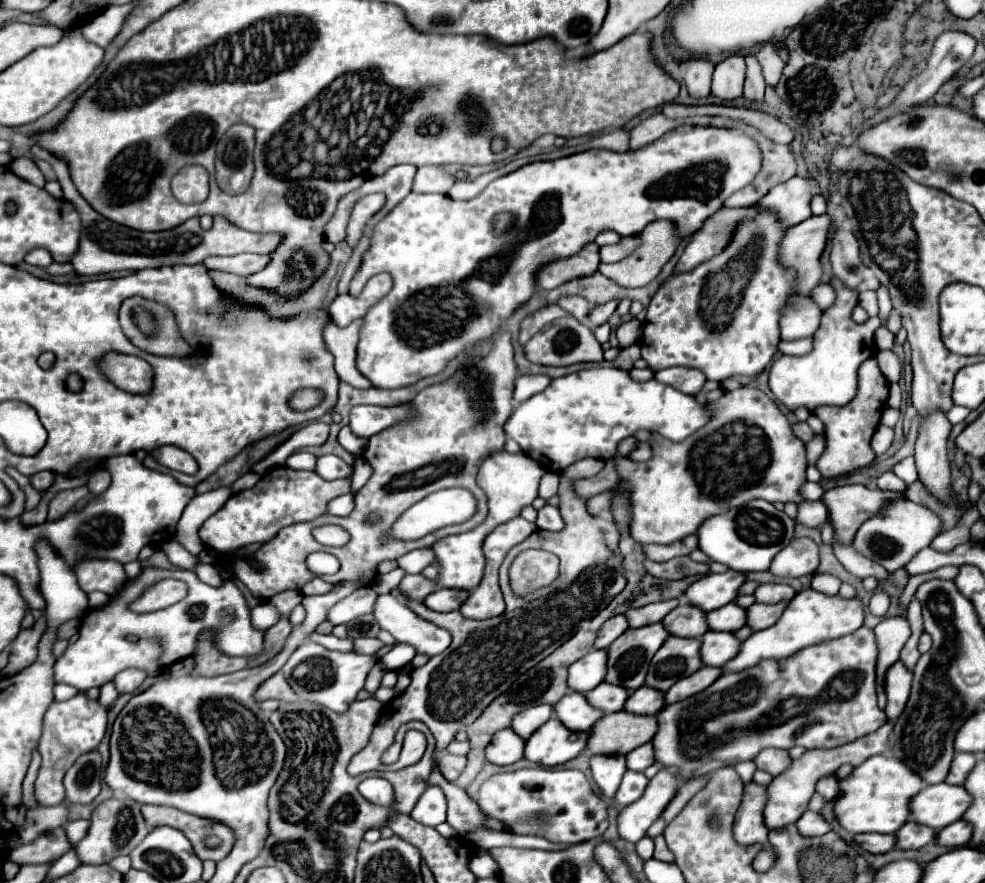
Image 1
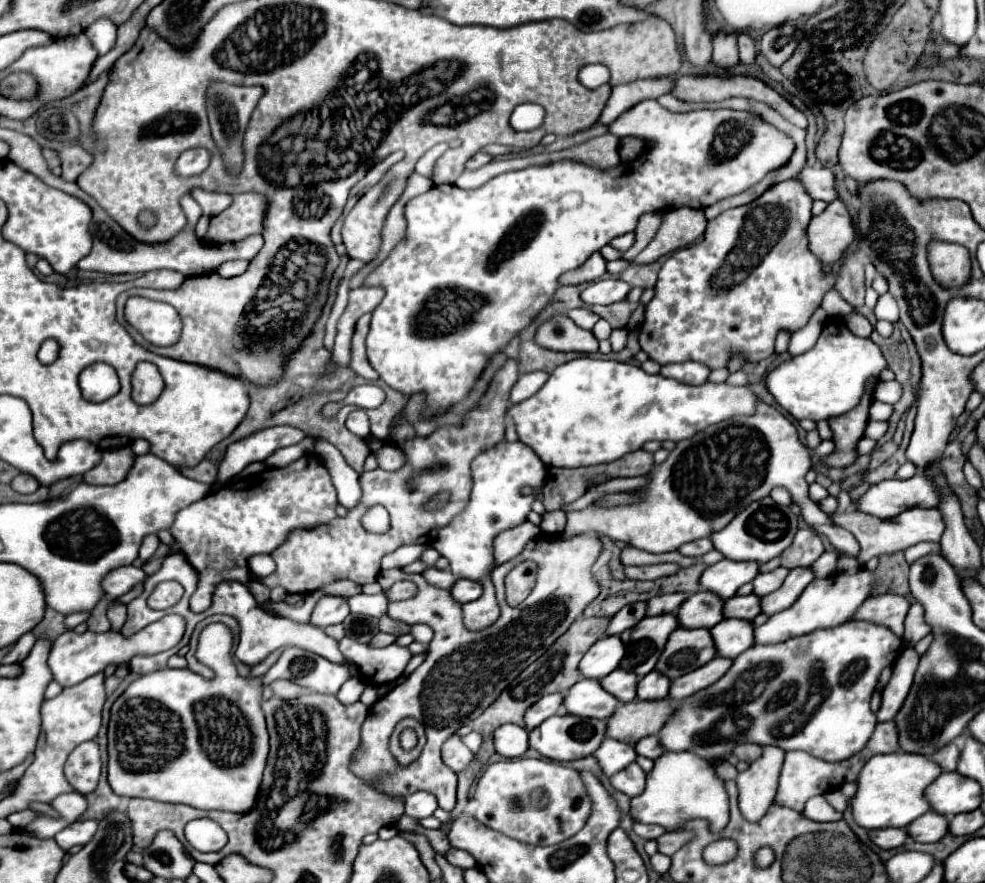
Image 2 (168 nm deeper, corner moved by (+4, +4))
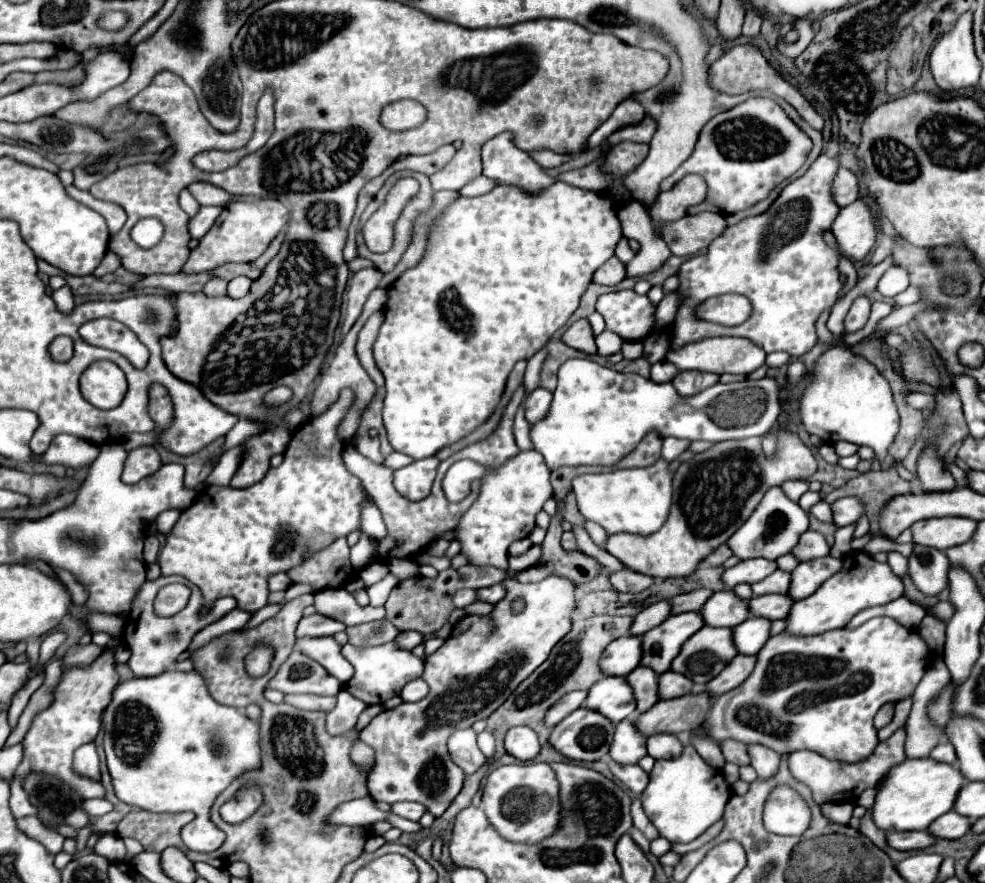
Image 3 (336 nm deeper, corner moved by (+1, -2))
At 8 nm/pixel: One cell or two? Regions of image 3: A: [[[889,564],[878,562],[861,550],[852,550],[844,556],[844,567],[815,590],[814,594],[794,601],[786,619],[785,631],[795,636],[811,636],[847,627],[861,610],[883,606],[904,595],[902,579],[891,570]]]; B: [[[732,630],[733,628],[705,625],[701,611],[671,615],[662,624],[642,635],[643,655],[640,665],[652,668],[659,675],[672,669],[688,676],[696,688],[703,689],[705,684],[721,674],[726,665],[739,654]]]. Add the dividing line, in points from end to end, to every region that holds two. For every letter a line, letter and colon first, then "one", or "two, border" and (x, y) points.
A: one
B: two, border (705, 625), (681, 646), (681, 650), (671, 662), (671, 668)

